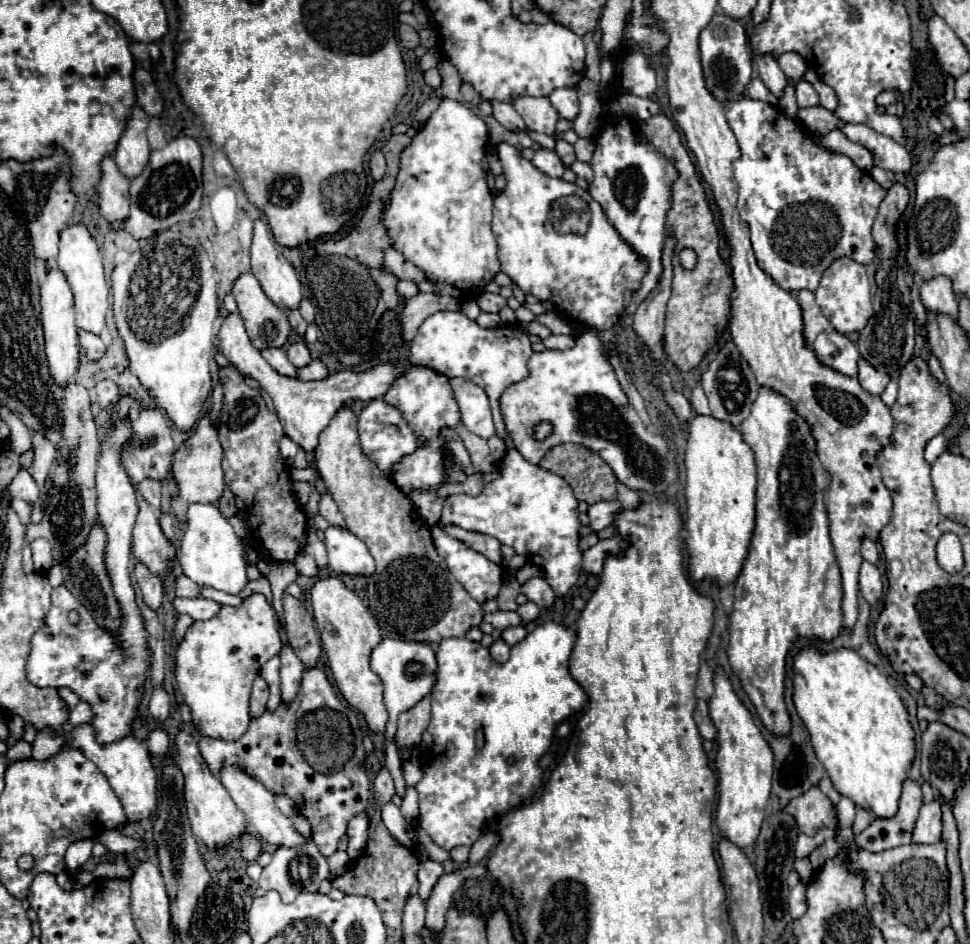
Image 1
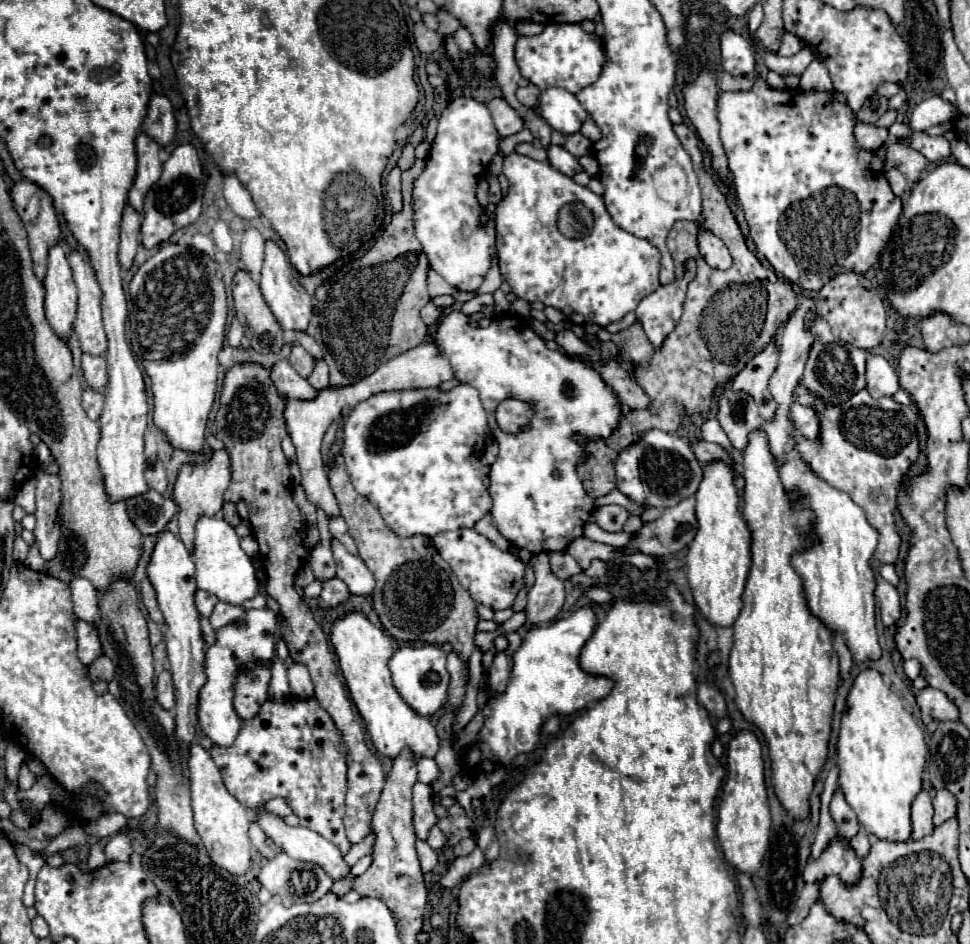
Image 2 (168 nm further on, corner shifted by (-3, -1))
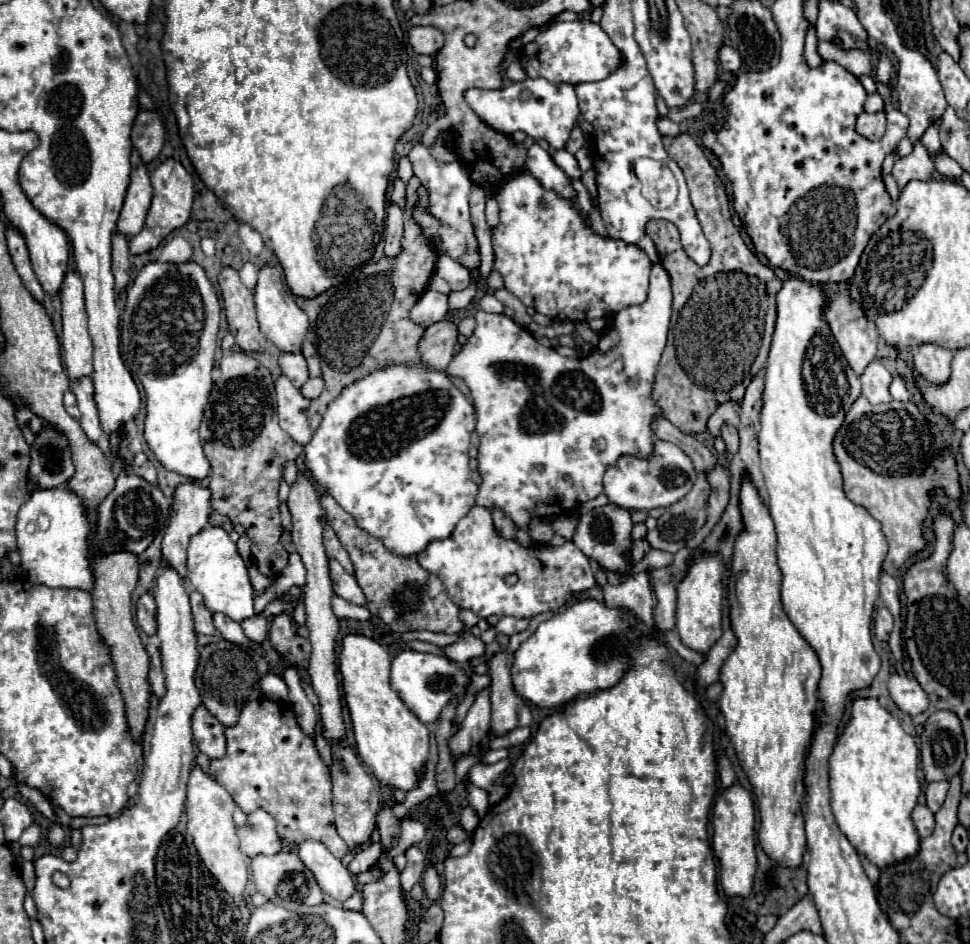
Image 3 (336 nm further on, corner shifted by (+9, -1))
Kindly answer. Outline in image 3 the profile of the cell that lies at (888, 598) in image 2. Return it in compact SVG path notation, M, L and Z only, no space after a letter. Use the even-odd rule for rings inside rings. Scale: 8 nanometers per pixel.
M880 605L876 609L876 617L874 617L874 635L876 635L876 639L888 641L892 625L894 625L894 617L890 615L890 611L888 611L886 605Z

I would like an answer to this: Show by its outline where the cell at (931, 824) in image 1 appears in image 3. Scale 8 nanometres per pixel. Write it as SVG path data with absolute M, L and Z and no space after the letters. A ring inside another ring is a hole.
M938 781L938 783L930 783L926 787L926 805L930 807L930 811L938 811L946 799L948 793L948 781Z

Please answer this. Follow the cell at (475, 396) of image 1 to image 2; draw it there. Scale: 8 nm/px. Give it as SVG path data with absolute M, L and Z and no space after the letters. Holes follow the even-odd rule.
M458 385L450 391L408 389L382 391L352 407L344 421L344 437L340 453L354 489L374 503L386 525L400 537L424 535L434 537L444 531L474 527L492 507L488 489L480 477L480 451L490 437L486 411L478 391L470 385Z

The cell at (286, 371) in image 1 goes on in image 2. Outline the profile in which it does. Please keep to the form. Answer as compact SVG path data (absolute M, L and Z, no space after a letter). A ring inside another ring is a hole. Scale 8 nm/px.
M278 361L272 367L272 381L284 401L310 401L318 395L318 391L306 379L302 379L288 361Z

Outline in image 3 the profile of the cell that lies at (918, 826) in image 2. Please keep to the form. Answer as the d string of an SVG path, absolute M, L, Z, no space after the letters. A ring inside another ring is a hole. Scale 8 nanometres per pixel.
M916 805L914 807L912 821L914 821L914 827L916 827L920 839L928 837L932 833L932 829L934 829L934 815L926 805Z

